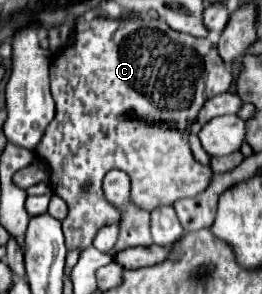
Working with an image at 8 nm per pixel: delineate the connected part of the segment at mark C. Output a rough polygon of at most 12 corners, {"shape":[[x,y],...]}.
{"shape":[[78,19],[36,153],[68,251],[214,173],[188,127],[232,87],[212,39]]}

